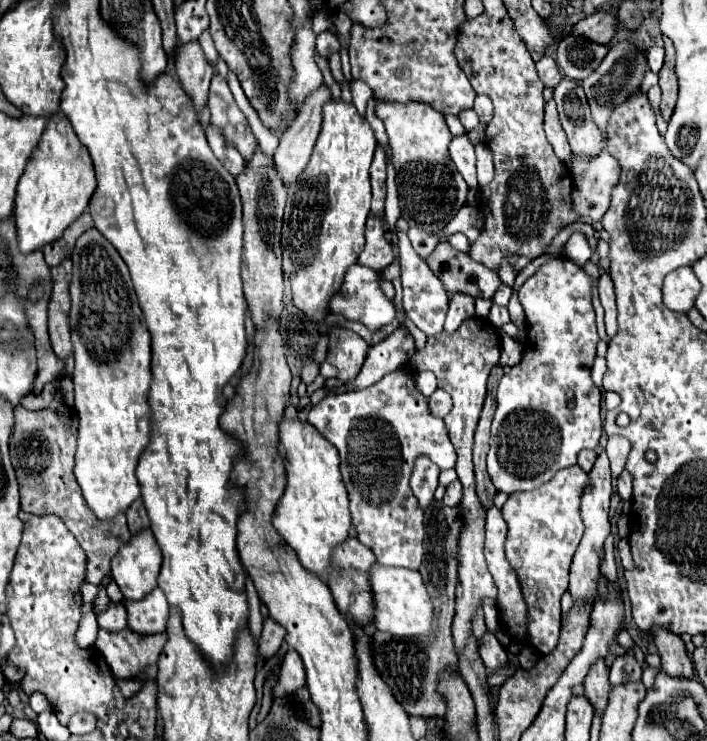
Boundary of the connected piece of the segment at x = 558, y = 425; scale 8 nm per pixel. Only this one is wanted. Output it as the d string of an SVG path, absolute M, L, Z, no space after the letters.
M555 258L547 264L543 264L533 276L529 276L517 290L519 302L525 310L525 324L527 324L527 342L523 344L523 358L517 366L511 368L509 374L505 374L499 382L497 388L497 410L493 416L493 426L491 426L491 450L487 454L487 472L491 476L491 482L495 484L495 488L499 492L505 494L513 494L513 492L525 492L525 490L535 490L539 486L543 486L545 482L549 482L559 470L577 464L577 454L583 448L597 448L599 446L599 438L603 432L603 422L601 422L601 390L593 384L591 380L591 366L595 360L595 352L597 352L597 342L599 342L599 334L595 328L595 312L591 306L591 296L593 296L593 286L595 286L595 278L589 276L579 264L575 264L571 258Z

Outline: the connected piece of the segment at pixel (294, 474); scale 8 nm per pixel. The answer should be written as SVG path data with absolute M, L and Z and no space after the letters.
M285 418L279 430L279 448L285 452L287 488L277 504L273 524L279 528L285 542L297 552L301 564L315 576L329 580L333 572L333 550L339 546L339 542L349 538L353 528L347 490L339 472L339 452L309 422Z

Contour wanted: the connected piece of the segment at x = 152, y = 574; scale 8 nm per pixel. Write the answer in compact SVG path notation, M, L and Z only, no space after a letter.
M143 530L123 546L111 562L111 576L125 600L141 600L157 586L161 550L151 530Z

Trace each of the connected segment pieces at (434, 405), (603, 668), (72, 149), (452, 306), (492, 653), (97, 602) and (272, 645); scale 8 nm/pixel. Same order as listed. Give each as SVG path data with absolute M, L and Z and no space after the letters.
M437 388L431 396L429 396L429 410L437 416L437 418L443 418L449 410L451 410L451 398L445 390Z
M597 660L591 670L589 670L589 676L585 678L583 682L585 686L585 696L587 700L595 706L595 710L599 714L605 712L605 706L609 702L609 692L611 692L611 682L609 682L609 668L603 660Z
M63 112L53 114L37 146L37 154L29 160L17 186L13 216L17 224L19 250L23 254L31 254L41 250L45 244L57 242L87 208L95 192L95 184L93 162L87 148L79 142L67 116Z
M455 294L449 300L449 312L445 320L445 332L453 334L463 320L475 316L475 300L469 294Z
M491 632L485 634L481 648L479 648L479 654L481 654L481 660L489 672L497 672L501 668L507 668L507 662L509 662L507 650L499 644L495 634L491 634Z
M99 586L99 592L97 592L97 596L95 596L95 600L93 600L93 612L97 612L97 614L101 614L103 610L101 608L107 608L109 606L109 598L107 598L107 592L105 592L105 586Z
M271 616L265 618L263 620L263 634L259 638L259 652L265 658L271 658L279 650L281 642L285 640L285 634L287 634L287 630L279 622L275 622Z

